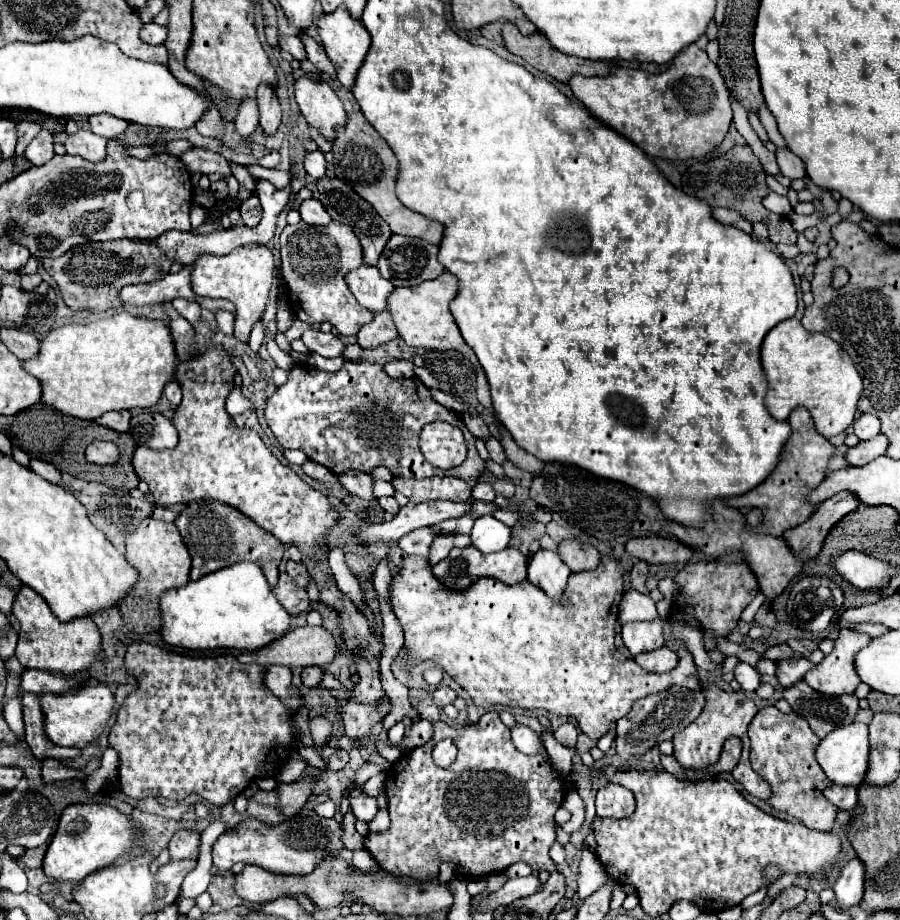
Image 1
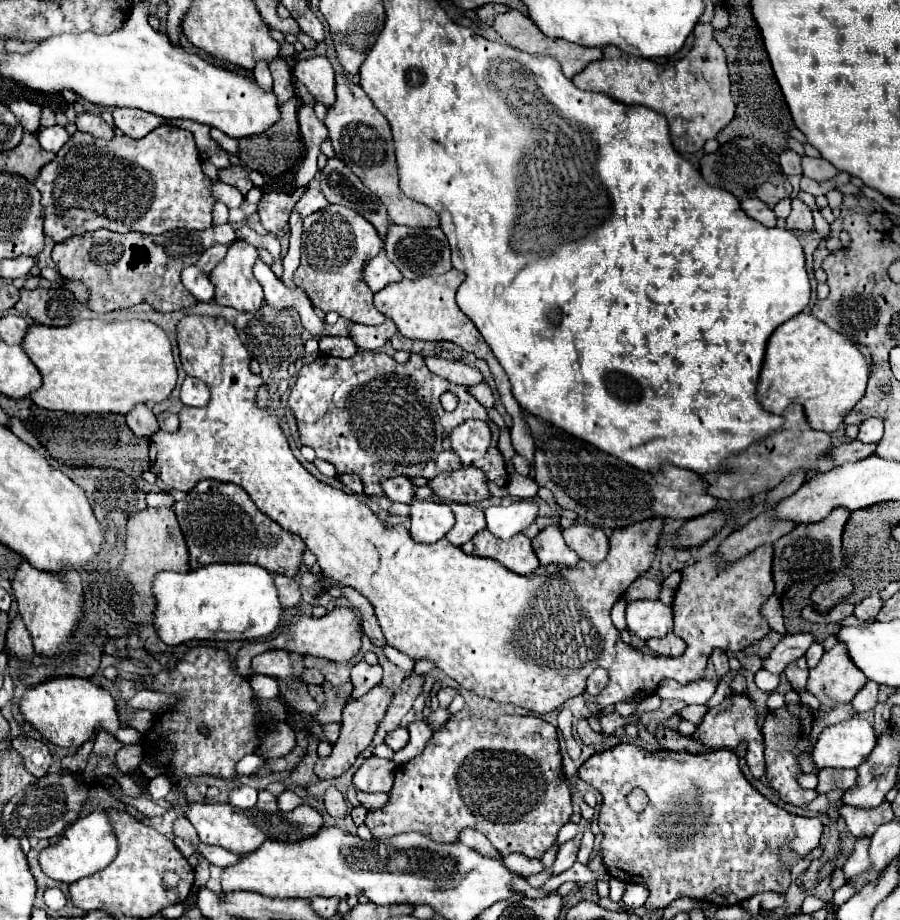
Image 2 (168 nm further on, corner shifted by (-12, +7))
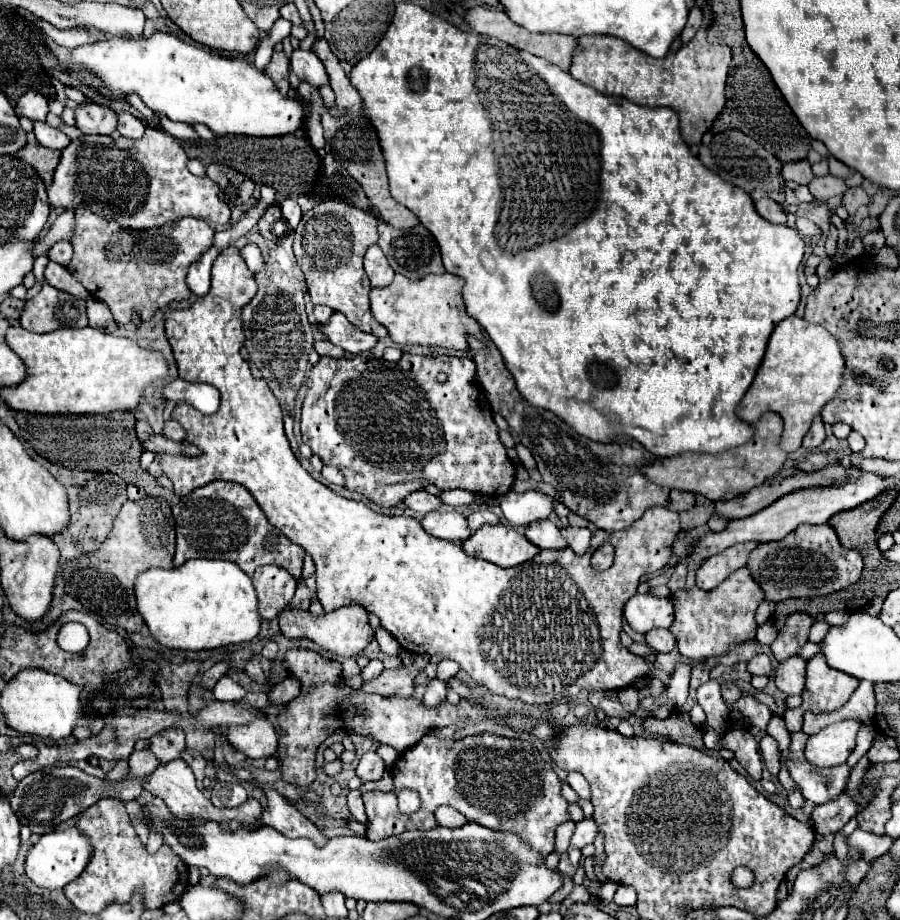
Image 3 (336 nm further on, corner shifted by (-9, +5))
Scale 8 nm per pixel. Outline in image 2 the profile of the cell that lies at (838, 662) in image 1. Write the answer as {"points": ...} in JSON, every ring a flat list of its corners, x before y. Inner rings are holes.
{"points":[[842,642,824,652,818,666,812,668,808,676,808,692,812,692,822,706,848,704,864,684,866,676,848,658]]}

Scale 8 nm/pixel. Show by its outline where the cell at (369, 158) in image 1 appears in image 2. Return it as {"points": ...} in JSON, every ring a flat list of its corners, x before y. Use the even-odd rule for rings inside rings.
{"points":[[336,74,336,104,326,112,324,126,330,132,336,158,340,158,362,180,362,184,382,200,394,224,410,228,438,228,438,216,432,208,418,204,400,192,390,124,378,112,368,94,346,74]]}

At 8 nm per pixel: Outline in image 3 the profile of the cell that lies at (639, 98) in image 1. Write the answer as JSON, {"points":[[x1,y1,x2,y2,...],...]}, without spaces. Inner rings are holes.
{"points":[[699,28,695,38,681,46,675,54,667,54,661,60,649,58,623,40,613,36,585,36,579,38,579,46,573,54,569,68,571,76,581,84,595,88,605,96,623,96,633,104,649,108,671,108,679,116,681,136,687,146,699,146,701,136,723,112,727,70,731,64,731,48,723,44,709,44,705,30]]}

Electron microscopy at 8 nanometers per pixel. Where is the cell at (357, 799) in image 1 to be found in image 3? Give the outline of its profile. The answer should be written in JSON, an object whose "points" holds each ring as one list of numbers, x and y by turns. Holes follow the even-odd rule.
{"points":[[367,752,361,756,355,774,357,778,361,778,361,782,367,782,367,780,381,780,383,770,385,770,383,760,375,752]]}

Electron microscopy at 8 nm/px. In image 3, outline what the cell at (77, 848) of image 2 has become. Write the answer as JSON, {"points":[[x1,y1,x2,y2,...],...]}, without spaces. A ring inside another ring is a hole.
{"points":[[77,826,65,828,65,830,55,830,49,834,43,834,41,840,29,850,27,860,25,860,25,870,27,876,41,888,63,888,75,878,81,876,81,872,87,868,89,860,93,856,93,844,87,834,83,834]]}

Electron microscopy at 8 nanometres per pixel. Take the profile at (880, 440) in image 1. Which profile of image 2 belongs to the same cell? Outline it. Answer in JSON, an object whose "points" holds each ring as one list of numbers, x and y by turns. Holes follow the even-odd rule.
{"points":[[852,440,836,448,830,448,828,456,834,460,834,466,842,466,846,462,858,462,858,460,868,458,870,454,874,454,874,448,876,444,862,444,858,440]]}

